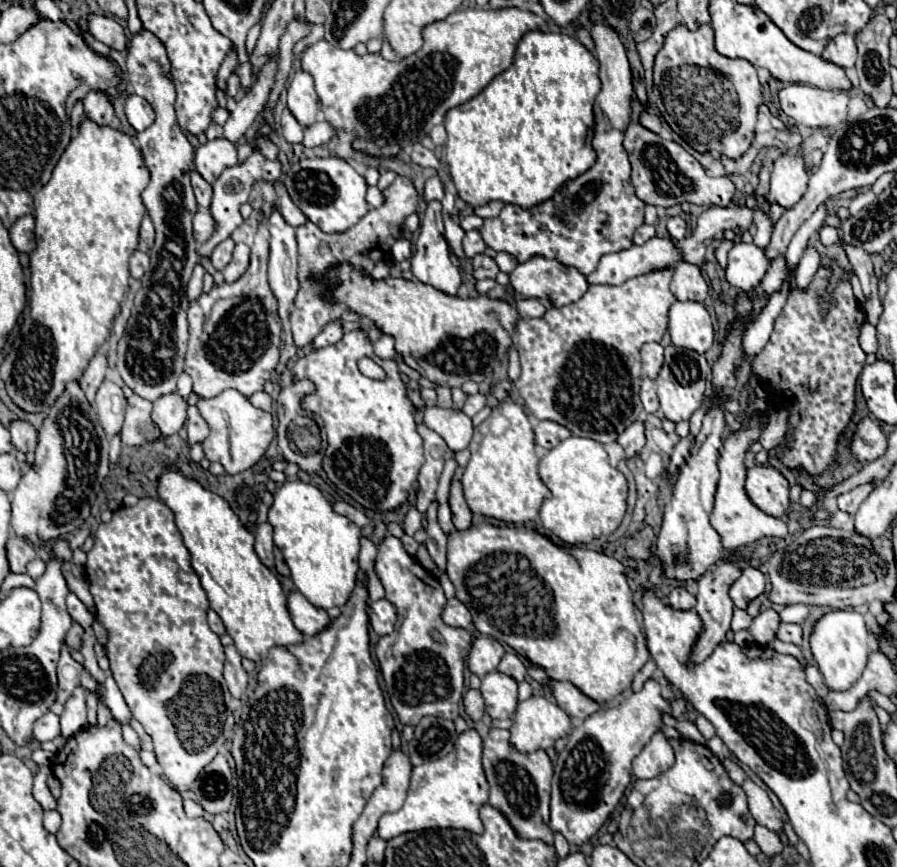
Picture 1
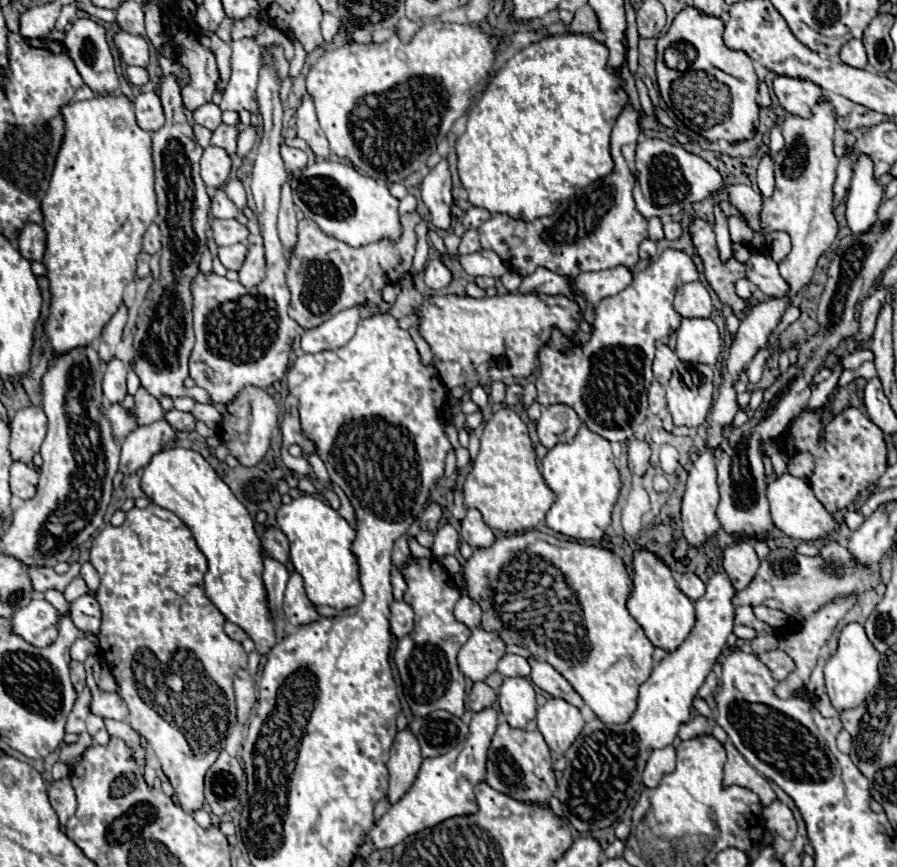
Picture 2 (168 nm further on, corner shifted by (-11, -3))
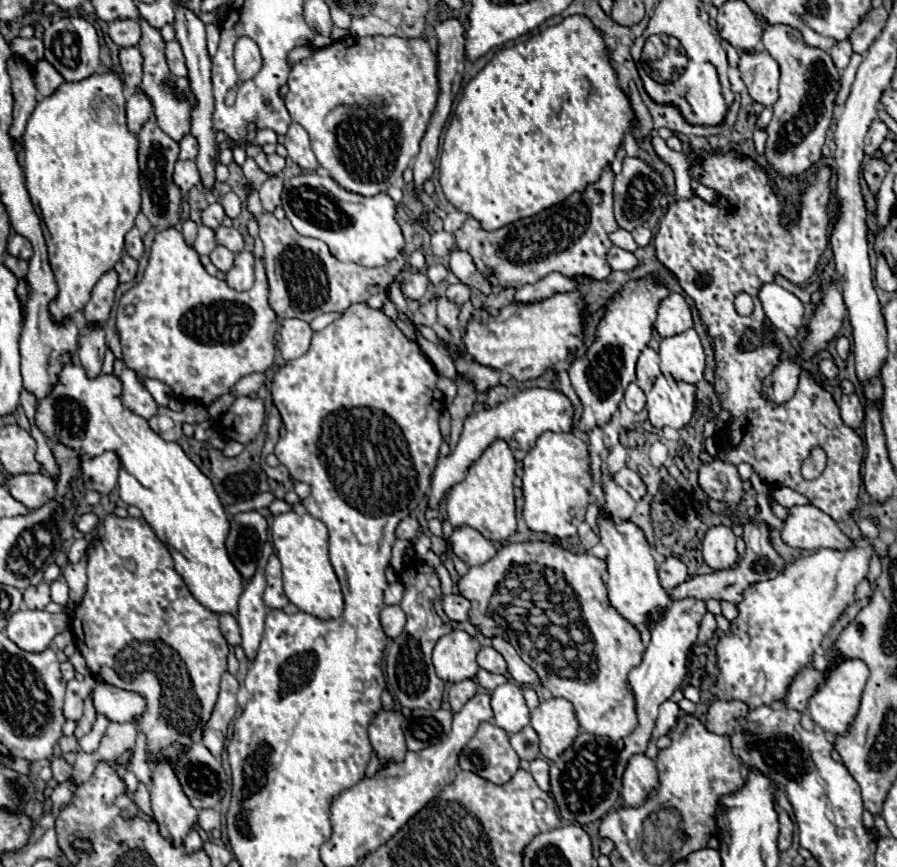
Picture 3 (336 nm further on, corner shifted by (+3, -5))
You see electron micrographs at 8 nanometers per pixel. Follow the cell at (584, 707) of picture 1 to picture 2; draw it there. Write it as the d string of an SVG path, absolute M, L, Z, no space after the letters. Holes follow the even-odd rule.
M530 660L530 666L532 666L532 674L530 674L532 682L536 686L540 686L544 692L548 692L554 698L562 698L562 700L574 704L576 708L584 706L584 700L578 696L578 692L574 692L570 682L562 674L558 674L550 664Z

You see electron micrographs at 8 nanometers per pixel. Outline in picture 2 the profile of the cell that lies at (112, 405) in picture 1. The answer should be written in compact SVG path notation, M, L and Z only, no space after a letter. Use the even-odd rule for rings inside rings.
M112 360L106 364L102 390L104 390L104 396L110 404L120 404L126 398L126 374L128 374L128 370L130 370L130 366L120 362L120 360Z

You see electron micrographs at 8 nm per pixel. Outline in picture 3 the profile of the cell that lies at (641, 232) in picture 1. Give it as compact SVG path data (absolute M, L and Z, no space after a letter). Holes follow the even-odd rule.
M612 246L608 250L608 266L612 270L632 270L636 264L638 264L638 260L634 258L632 252L626 252L626 250L616 248L616 246Z

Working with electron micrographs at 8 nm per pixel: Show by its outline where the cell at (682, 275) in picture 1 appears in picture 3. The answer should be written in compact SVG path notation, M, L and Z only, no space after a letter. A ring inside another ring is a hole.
M680 294L666 296L658 306L658 316L654 328L662 338L676 336L688 328L692 328L692 312L686 300Z

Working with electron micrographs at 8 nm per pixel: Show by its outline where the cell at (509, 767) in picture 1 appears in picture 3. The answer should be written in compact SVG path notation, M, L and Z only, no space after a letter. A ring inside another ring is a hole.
M482 722L476 730L476 734L472 736L472 740L464 746L464 750L460 752L458 758L458 766L462 770L470 770L494 784L506 784L518 770L518 754L514 752L514 748L510 746L508 734L504 730L500 730L498 726L490 724L490 722Z

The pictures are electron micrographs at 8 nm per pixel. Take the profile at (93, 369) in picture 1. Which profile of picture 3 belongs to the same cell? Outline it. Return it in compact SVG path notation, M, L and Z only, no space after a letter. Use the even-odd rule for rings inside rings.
M116 268L108 270L106 274L100 276L100 280L96 282L94 290L92 290L92 298L84 308L84 316L86 322L104 322L108 320L110 314L110 306L114 302L114 290L118 286L118 272Z

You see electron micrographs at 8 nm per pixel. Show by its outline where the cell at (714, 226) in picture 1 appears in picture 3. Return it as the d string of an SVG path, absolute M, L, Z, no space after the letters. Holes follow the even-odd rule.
M646 276L642 280L628 282L624 290L608 302L606 316L596 332L596 342L588 348L584 358L578 358L570 366L572 388L582 402L582 418L578 424L582 432L590 432L594 426L602 426L604 422L608 422L618 404L622 402L626 386L636 380L636 360L652 336L658 304L666 296L668 288L658 286L654 278Z

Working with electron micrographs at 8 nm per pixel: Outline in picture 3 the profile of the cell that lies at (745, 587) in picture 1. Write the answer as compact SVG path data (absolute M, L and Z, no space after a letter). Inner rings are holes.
M712 526L708 528L704 540L702 540L702 556L704 562L712 568L712 570L726 570L736 562L736 536L734 532L724 526Z

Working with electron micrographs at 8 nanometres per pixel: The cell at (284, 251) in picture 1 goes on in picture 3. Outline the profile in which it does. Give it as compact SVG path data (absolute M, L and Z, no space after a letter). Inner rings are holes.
M270 176L270 178L262 184L262 188L260 188L260 200L262 200L264 210L272 212L272 210L280 204L282 188L284 188L284 182L282 182L280 176Z

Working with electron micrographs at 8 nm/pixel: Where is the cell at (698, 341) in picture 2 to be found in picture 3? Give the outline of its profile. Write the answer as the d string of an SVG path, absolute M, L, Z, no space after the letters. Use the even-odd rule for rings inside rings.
M694 328L686 330L678 336L672 336L672 338L662 338L662 342L660 342L660 370L664 376L672 376L672 378L688 382L688 384L696 384L698 380L702 380L704 350L702 350L700 338Z

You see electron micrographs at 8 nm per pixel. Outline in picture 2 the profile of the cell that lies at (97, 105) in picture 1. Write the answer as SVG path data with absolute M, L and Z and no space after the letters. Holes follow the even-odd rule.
M82 18L78 22L72 24L72 28L66 32L66 40L64 46L68 50L68 54L72 56L72 60L76 62L76 68L80 72L80 76L84 78L84 82L100 96L106 94L116 94L118 92L118 78L116 78L116 70L114 70L114 62L112 62L112 54L106 42L106 34L104 28L100 24L96 24L90 18Z

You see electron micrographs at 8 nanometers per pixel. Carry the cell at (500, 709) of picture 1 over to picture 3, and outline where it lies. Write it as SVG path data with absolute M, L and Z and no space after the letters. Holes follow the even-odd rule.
M506 682L492 692L492 710L496 726L508 734L520 732L526 724L530 724L526 700L522 700L522 690L514 682Z

